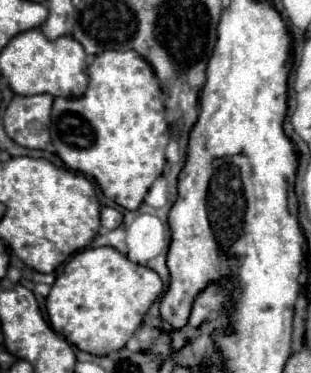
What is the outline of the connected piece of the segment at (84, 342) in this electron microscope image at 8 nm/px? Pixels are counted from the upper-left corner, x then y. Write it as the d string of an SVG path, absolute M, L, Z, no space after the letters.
M91 247L75 253L65 263L45 307L51 327L69 343L93 355L109 355L125 347L161 291L161 277L153 269L131 263L113 247Z

